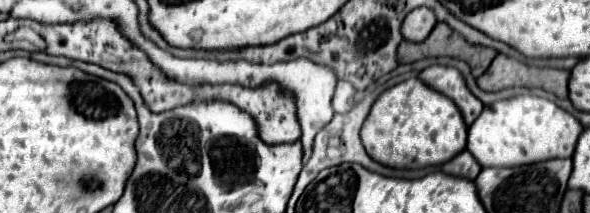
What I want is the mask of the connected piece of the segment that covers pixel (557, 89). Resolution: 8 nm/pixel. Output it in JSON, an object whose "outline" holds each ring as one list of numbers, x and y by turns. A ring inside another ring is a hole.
{"outline":[[497,54,487,72,477,78,477,86,485,92,525,86,525,88,543,88,555,94,557,98,567,98,567,82,569,70,525,66,523,62,501,54]]}

